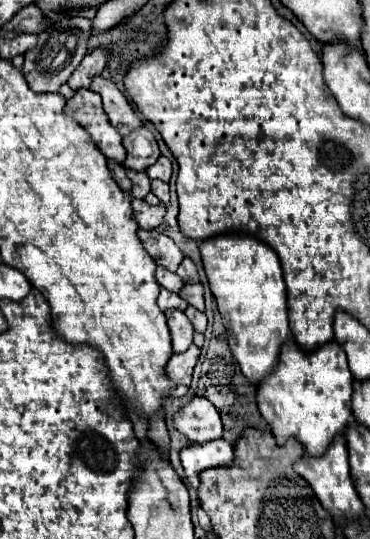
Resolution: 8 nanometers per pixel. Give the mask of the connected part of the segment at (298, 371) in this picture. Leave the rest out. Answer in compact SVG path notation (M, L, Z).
M294 339L284 341L280 347L280 361L276 361L272 377L256 389L258 409L272 427L278 445L284 445L288 437L294 437L310 455L320 457L332 439L346 429L348 419L352 417L352 381L354 377L348 369L346 353L336 341L330 341L324 347L320 345L316 353L300 353Z

